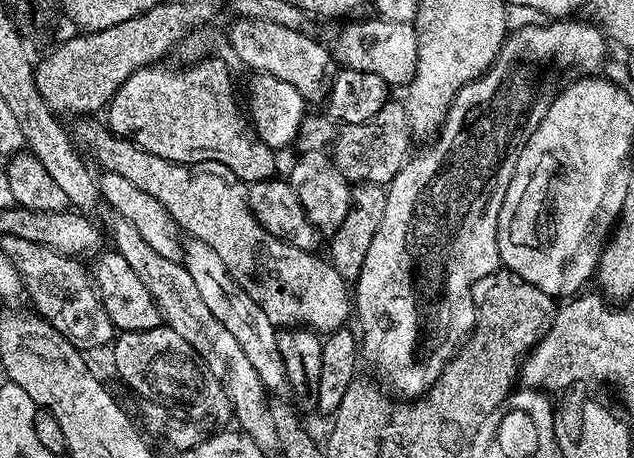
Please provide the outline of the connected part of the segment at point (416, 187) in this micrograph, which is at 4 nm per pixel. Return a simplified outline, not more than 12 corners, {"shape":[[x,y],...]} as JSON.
{"shape":[[514,29],[386,185],[362,359],[418,398],[500,271],[517,158],[607,37]]}

